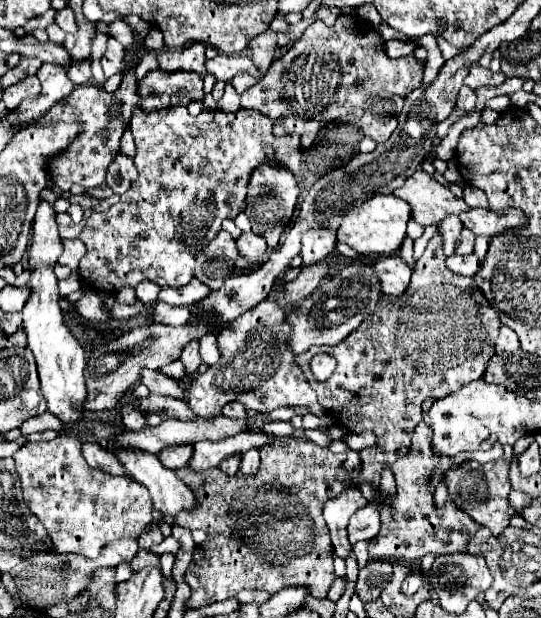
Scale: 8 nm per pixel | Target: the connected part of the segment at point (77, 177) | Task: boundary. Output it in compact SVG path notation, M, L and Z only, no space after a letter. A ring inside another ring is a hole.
M136 65L128 67L122 75L122 83L118 87L116 93L106 97L106 91L102 87L90 87L90 83L86 85L78 85L66 99L62 99L62 103L56 103L46 115L42 115L38 119L38 123L54 123L54 121L82 121L82 133L78 135L78 139L74 139L70 143L70 147L60 153L56 159L50 161L50 171L52 171L52 183L58 183L58 187L62 191L70 191L72 185L82 185L82 187L96 187L104 181L106 169L112 163L112 159L118 153L118 143L120 137L126 131L126 121L130 119L134 107L136 107ZM112 103L122 103L122 119L116 119L108 113L108 107Z

